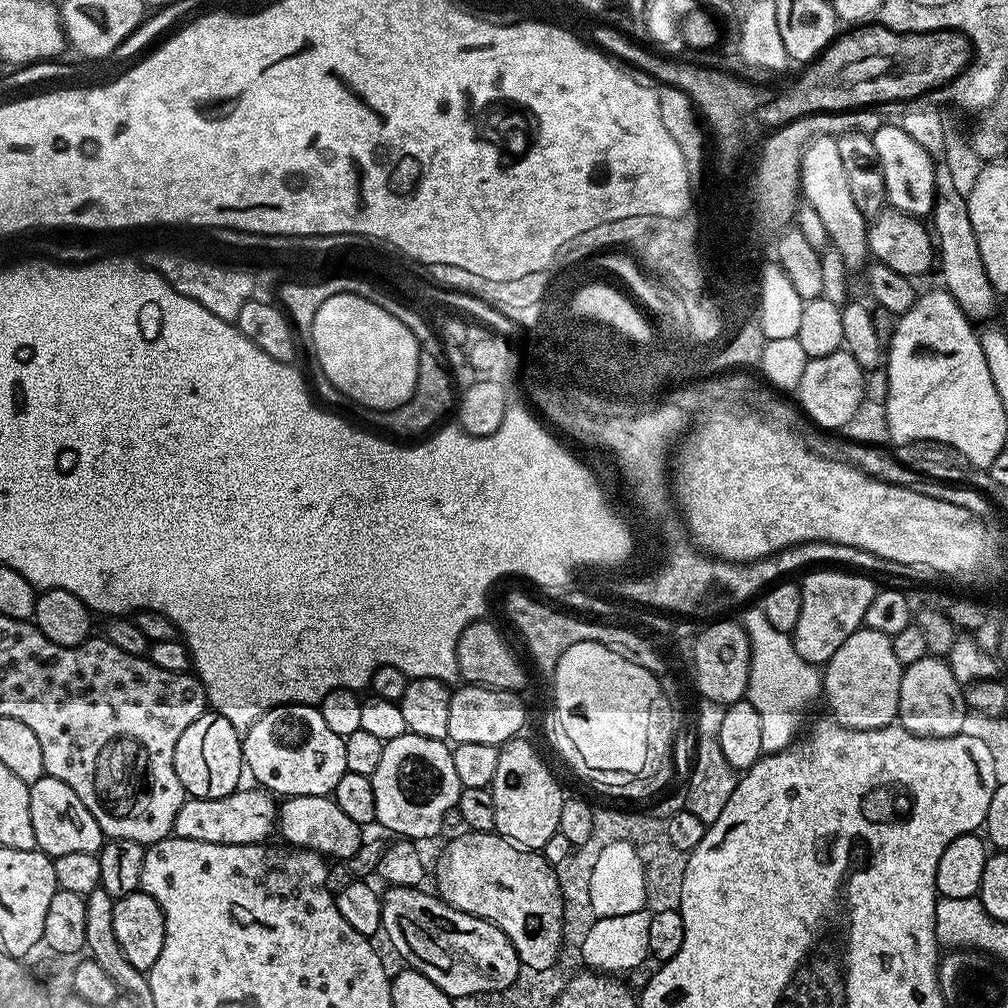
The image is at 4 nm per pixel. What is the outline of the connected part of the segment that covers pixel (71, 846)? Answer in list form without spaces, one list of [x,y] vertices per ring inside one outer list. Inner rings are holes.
[[[53,776],[38,778],[28,789],[30,794],[30,826],[34,826],[36,848],[50,857],[62,854],[99,853],[105,842],[105,834],[98,826],[94,814],[86,810],[82,798]]]

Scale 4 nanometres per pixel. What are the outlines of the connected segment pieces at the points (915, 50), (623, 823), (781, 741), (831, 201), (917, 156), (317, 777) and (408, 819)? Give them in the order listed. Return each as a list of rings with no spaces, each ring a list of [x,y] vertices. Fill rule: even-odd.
[[[868,22],[846,31],[848,32],[843,31],[803,69],[805,71],[796,82],[788,85],[774,98],[761,101],[755,111],[755,120],[759,127],[775,130],[799,117],[819,115],[822,112],[839,114],[866,110],[884,106],[880,104],[912,100],[923,92],[954,79],[959,73],[961,75],[972,60],[971,40],[959,30],[896,33],[879,22]],[[870,56],[886,56],[891,60],[904,58],[914,67],[898,74],[889,72],[874,79],[844,79],[844,66]]]
[[[597,809],[594,832],[587,842],[579,845],[561,864],[555,865],[556,877],[560,883],[560,897],[564,899],[561,939],[566,946],[568,944],[573,948],[581,947],[597,920],[593,906],[590,905],[589,894],[590,879],[594,872],[593,862],[597,860],[601,850],[614,841],[629,841],[635,846],[643,866],[647,900],[645,907],[651,913],[675,910],[680,905],[687,857],[670,842],[663,823],[644,814]]]
[[[763,607],[743,609],[742,623],[752,647],[752,661],[748,675],[746,699],[758,710],[762,722],[762,753],[782,752],[797,739],[796,731],[803,722],[803,712],[822,696],[822,672],[817,665],[806,662],[794,650],[791,635],[774,630],[766,618]]]
[[[817,134],[804,145],[804,153],[800,156],[800,190],[803,199],[810,206],[814,206],[818,218],[822,218],[823,224],[826,225],[826,234],[831,247],[836,248],[838,254],[842,254],[849,269],[863,269],[870,256],[868,250],[869,221],[858,210],[854,202],[854,194],[850,194],[846,170],[842,167],[842,157],[838,151],[835,136]]]
[[[885,122],[878,131],[871,133],[874,150],[878,150],[878,162],[882,170],[882,178],[888,195],[887,203],[897,212],[917,218],[931,217],[936,183],[934,170],[936,164],[927,151],[914,142],[906,130],[896,122]]]
[[[283,704],[263,712],[243,733],[244,766],[259,787],[280,798],[293,796],[332,796],[339,779],[348,773],[344,737],[334,734],[315,704]]]
[[[404,732],[398,738],[384,741],[382,759],[378,762],[378,770],[371,776],[374,792],[374,806],[376,807],[377,825],[396,832],[397,837],[407,838],[413,842],[428,840],[440,832],[444,819],[455,809],[460,793],[458,773],[454,770],[452,748],[445,741],[434,738],[422,738],[422,734]]]

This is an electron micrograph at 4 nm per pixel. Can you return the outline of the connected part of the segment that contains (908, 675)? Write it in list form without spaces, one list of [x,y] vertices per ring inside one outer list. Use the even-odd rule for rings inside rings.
[[[923,656],[918,662],[907,665],[900,673],[900,727],[916,736],[959,736],[966,711],[963,692],[951,673],[947,659]]]

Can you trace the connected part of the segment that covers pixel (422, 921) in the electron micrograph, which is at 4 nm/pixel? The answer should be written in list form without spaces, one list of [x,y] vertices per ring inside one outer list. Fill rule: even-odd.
[[[392,886],[382,896],[382,932],[388,935],[392,948],[405,961],[407,967],[421,972],[438,990],[453,998],[482,994],[483,992],[500,992],[508,988],[514,981],[521,979],[522,965],[520,956],[514,946],[508,943],[506,934],[489,920],[478,918],[474,914],[466,914],[454,906],[450,906],[439,895],[431,891],[423,892],[423,887],[407,888],[406,886]]]

